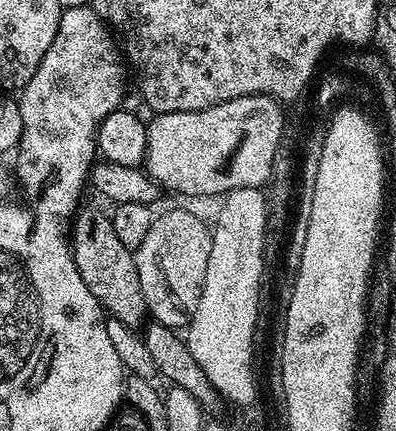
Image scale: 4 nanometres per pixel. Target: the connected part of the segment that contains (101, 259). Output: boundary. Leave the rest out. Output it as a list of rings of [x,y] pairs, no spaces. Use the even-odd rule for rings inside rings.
[[[83,206],[71,220],[69,248],[79,274],[90,293],[111,317],[118,318],[126,325],[139,326],[139,322],[149,316],[143,299],[140,278],[133,250],[128,249],[114,232],[111,216],[92,207]]]

